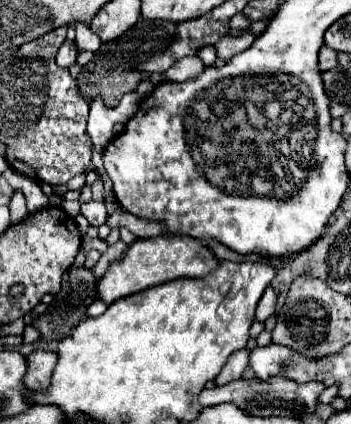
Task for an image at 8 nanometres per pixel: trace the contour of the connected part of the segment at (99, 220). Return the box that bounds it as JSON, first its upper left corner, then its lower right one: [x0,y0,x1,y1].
[82,201,108,227]

